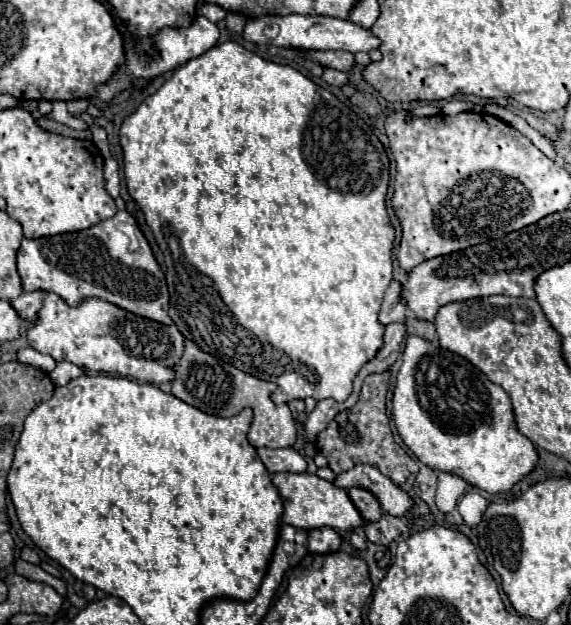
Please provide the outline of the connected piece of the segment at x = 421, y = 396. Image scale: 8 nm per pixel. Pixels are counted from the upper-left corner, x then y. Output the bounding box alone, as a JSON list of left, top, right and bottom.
[392,335,538,493]

